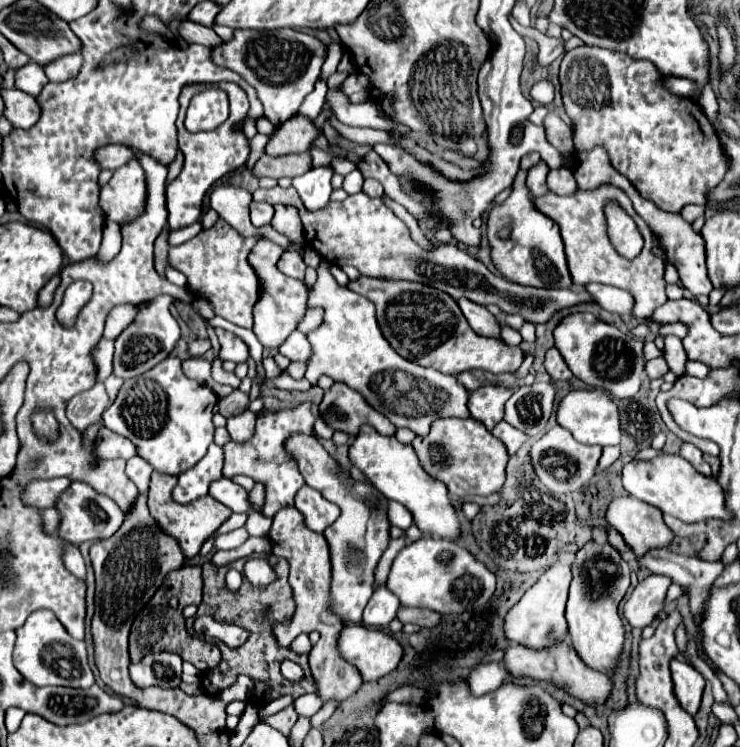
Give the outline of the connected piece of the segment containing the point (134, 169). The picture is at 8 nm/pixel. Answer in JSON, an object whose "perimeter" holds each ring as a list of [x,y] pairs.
{"perimeter":[[[128,162],[118,168],[100,194],[100,206],[106,212],[106,218],[118,224],[138,218],[144,212],[144,204],[146,178],[140,162]]]}

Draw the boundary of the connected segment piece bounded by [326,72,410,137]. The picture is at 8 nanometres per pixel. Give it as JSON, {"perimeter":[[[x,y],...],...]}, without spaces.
{"perimeter":[[[334,72],[328,78],[328,94],[326,94],[326,102],[332,108],[334,116],[350,126],[386,126],[386,130],[398,130],[402,135],[409,136],[410,129],[401,124],[394,122],[386,122],[380,112],[378,106],[374,102],[362,102],[362,104],[352,104],[350,98],[340,90],[342,82],[348,78],[348,74],[342,72]]]}

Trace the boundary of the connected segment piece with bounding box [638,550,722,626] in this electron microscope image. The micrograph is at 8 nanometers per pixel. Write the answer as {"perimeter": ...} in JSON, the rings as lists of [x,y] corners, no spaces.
{"perimeter":[[[670,550],[650,552],[650,556],[638,562],[640,566],[646,566],[650,572],[664,574],[672,582],[690,588],[690,594],[688,594],[690,608],[698,626],[700,608],[704,606],[704,596],[708,594],[708,588],[714,584],[716,576],[722,572],[722,562],[706,562],[706,560],[674,554]]]}

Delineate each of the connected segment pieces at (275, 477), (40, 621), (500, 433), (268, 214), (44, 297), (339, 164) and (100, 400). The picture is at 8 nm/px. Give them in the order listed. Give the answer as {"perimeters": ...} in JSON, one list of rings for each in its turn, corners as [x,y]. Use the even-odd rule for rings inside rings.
{"perimeters":[[[[304,402],[294,410],[282,410],[282,412],[258,416],[256,434],[250,442],[238,444],[230,440],[224,446],[226,478],[244,474],[254,480],[268,480],[268,500],[262,508],[262,516],[268,516],[268,518],[274,518],[280,508],[292,506],[294,494],[304,486],[304,478],[300,476],[300,472],[296,472],[296,462],[292,462],[292,456],[284,452],[284,436],[288,436],[288,432],[310,432],[314,436],[314,414],[310,412],[310,402]]],[[[50,610],[32,612],[26,624],[16,630],[16,634],[18,640],[14,648],[14,664],[18,672],[24,674],[24,678],[32,684],[68,688],[90,688],[94,684],[94,674],[88,666],[84,640],[74,640]]],[[[504,420],[498,422],[498,424],[492,428],[492,434],[494,434],[496,438],[500,438],[500,440],[506,444],[508,454],[514,454],[514,452],[526,442],[526,434],[520,432],[518,428],[510,426],[510,424],[504,422]]],[[[252,202],[250,204],[250,218],[256,228],[270,224],[272,216],[274,216],[274,208],[270,204],[266,204],[266,202]]],[[[58,274],[50,278],[50,282],[48,282],[48,284],[40,290],[40,296],[38,296],[38,306],[46,306],[46,304],[50,304],[50,302],[52,302],[52,296],[54,296],[54,292],[56,292],[56,288],[58,288],[60,281],[61,278]]],[[[347,157],[334,158],[334,160],[331,162],[331,165],[334,168],[334,172],[342,176],[346,176],[357,168],[356,164],[350,161]]],[[[98,382],[94,388],[80,392],[76,398],[68,402],[68,420],[76,430],[84,432],[88,426],[100,422],[100,416],[106,406],[108,406],[108,394],[104,382]]]]}

